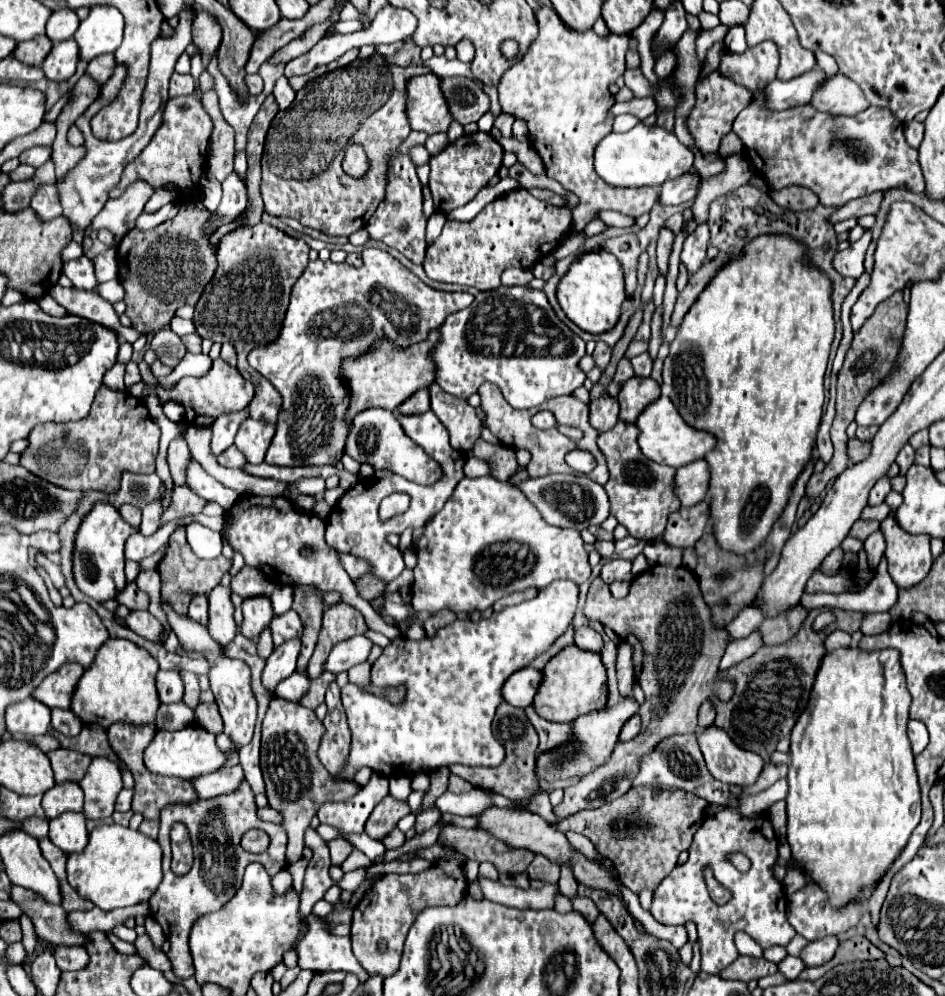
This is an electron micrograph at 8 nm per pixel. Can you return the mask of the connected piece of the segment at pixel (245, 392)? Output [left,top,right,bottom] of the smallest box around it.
[158,358,254,426]

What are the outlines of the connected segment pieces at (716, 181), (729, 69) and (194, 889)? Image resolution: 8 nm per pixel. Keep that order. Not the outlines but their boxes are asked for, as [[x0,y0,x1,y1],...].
[[692,154,756,222],[718,40,778,94],[150,782,288,980]]

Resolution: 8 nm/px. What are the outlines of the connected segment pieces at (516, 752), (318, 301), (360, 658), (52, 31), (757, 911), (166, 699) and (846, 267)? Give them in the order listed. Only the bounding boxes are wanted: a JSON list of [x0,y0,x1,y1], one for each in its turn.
[[450,702,538,800],[248,248,474,466],[322,636,372,674],[46,8,80,44],[650,802,796,974],[156,670,184,704],[834,230,872,278]]

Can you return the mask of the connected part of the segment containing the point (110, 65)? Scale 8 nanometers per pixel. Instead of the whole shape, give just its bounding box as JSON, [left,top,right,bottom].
[86,54,116,86]

